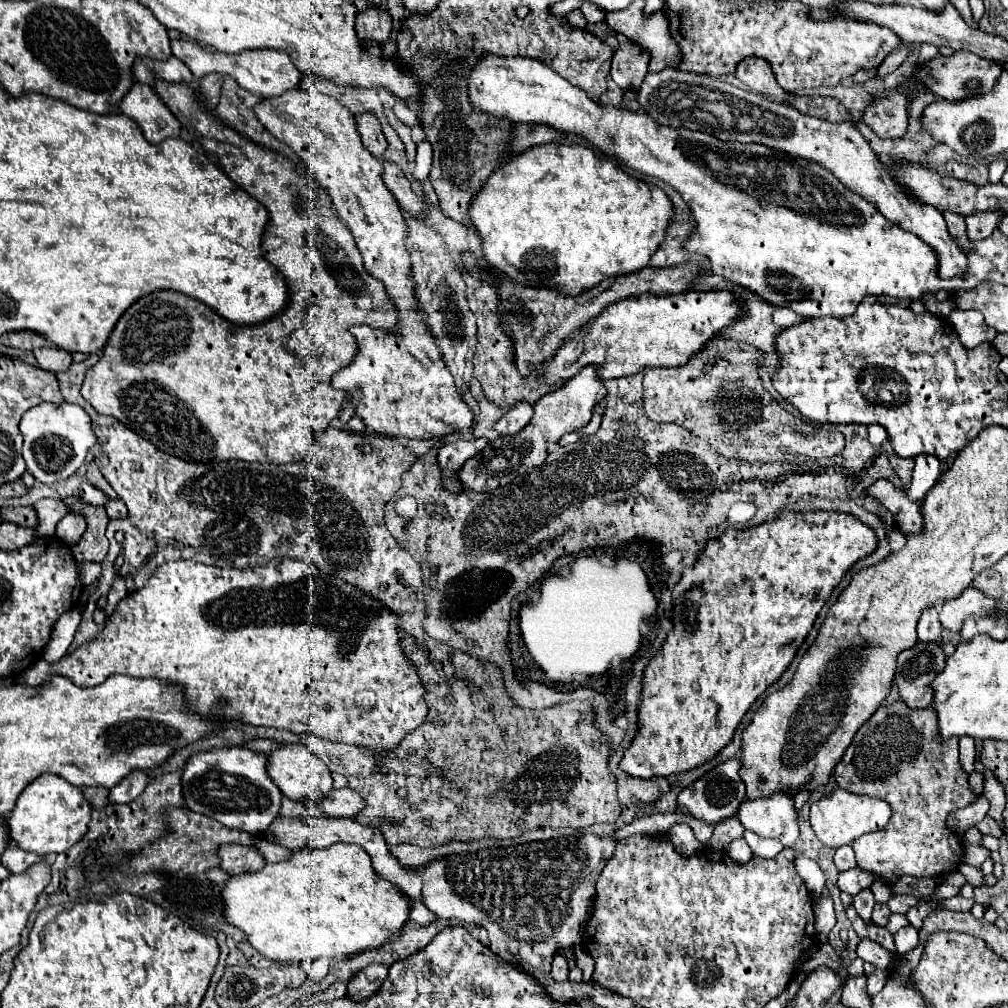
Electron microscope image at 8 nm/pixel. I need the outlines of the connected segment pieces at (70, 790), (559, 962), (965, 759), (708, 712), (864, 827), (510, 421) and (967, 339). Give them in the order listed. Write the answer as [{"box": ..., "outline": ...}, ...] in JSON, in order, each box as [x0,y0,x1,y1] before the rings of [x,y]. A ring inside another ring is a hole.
[{"box":[8,773,92,857],"outline":[[[44,773],[40,779],[34,779],[18,797],[12,817],[8,819],[10,835],[18,841],[20,849],[34,851],[40,857],[48,853],[68,851],[70,845],[76,845],[88,831],[88,819],[92,817],[92,805],[84,799],[80,787],[72,787],[60,775]]]},{"box":[550,953,568,981],"outline":[[[556,953],[556,955],[554,955],[550,975],[552,975],[552,979],[556,979],[556,981],[566,981],[566,979],[568,979],[568,965],[566,965],[566,957],[564,957],[562,953]]]},{"box":[960,737,974,773],"outline":[[[960,737],[960,763],[968,773],[974,771],[974,739],[972,737]]]},{"box":[620,511,876,779],"outline":[[[836,511],[782,513],[780,517],[766,521],[762,525],[756,525],[750,529],[740,529],[740,531],[730,527],[720,537],[710,539],[706,543],[706,547],[700,551],[696,563],[682,571],[682,579],[680,579],[680,583],[676,583],[676,587],[672,591],[672,605],[674,605],[672,607],[672,625],[674,625],[674,629],[668,633],[660,651],[650,659],[650,663],[644,669],[642,695],[640,695],[640,707],[638,707],[638,733],[636,733],[634,741],[630,743],[630,747],[626,749],[626,753],[620,761],[620,769],[632,777],[652,779],[652,777],[666,777],[672,773],[690,771],[690,769],[706,763],[708,759],[716,757],[720,753],[720,749],[724,749],[732,741],[736,727],[740,725],[742,717],[748,713],[752,703],[760,697],[760,693],[764,693],[772,683],[776,683],[780,679],[782,671],[788,669],[798,647],[802,645],[802,641],[810,633],[824,601],[834,591],[834,585],[840,583],[840,579],[844,577],[844,573],[850,569],[852,563],[856,563],[864,555],[872,553],[874,549],[876,549],[876,535],[872,533],[872,529],[868,529],[856,517],[846,515],[846,513],[836,513]]]},{"box":[810,787,890,849],"outline":[[[834,787],[830,793],[822,795],[816,803],[810,805],[810,825],[812,825],[814,833],[816,833],[816,837],[824,845],[834,847],[834,849],[852,843],[860,835],[882,829],[888,823],[888,819],[890,819],[890,805],[886,801],[856,795],[856,793],[844,791],[840,787]]]},{"box":[494,401,534,437],"outline":[[[516,401],[514,407],[494,425],[494,429],[504,437],[504,435],[514,435],[520,429],[526,427],[526,423],[532,419],[534,409],[530,403],[526,401]]]},{"box":[950,311,996,349],"outline":[[[952,311],[950,313],[950,323],[954,327],[954,331],[958,333],[960,341],[966,343],[968,349],[976,347],[978,343],[984,341],[992,341],[996,331],[992,331],[992,327],[988,327],[984,323],[984,317],[980,311]]]}]

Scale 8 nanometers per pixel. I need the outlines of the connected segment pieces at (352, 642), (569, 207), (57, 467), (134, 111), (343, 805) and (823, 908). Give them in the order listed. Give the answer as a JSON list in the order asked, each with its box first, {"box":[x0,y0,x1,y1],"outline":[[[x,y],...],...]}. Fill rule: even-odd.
[{"box":[16,559,426,749],"outline":[[[180,559],[180,561],[168,561],[160,565],[140,591],[134,591],[132,595],[126,595],[124,599],[120,599],[114,613],[104,623],[104,629],[94,639],[84,641],[76,651],[64,655],[56,663],[38,659],[32,667],[28,667],[28,671],[24,671],[18,677],[16,683],[24,687],[46,687],[52,675],[64,675],[78,687],[96,687],[116,673],[136,677],[136,679],[170,681],[182,689],[186,709],[200,713],[200,715],[218,715],[220,719],[234,719],[234,721],[250,723],[250,725],[266,725],[266,727],[286,729],[294,733],[314,733],[322,739],[340,741],[348,745],[364,745],[370,749],[390,749],[390,747],[396,747],[408,731],[424,723],[424,715],[426,715],[426,703],[422,699],[424,691],[416,675],[416,667],[412,667],[412,663],[402,655],[398,639],[400,639],[398,615],[392,615],[378,601],[364,595],[362,591],[356,591],[352,585],[336,577],[320,573],[318,567],[314,567],[308,561],[282,559],[282,561],[276,561],[276,567],[266,565],[266,567],[256,567],[254,571],[252,569],[238,571],[238,569],[220,569],[220,567],[202,565],[198,561]]]},{"box":[470,141,672,297],"outline":[[[550,141],[544,145],[536,145],[530,147],[526,151],[522,151],[516,159],[504,163],[502,167],[498,167],[488,181],[484,183],[484,187],[476,193],[476,197],[470,203],[470,221],[476,227],[480,239],[482,239],[482,257],[498,271],[502,271],[508,279],[512,279],[514,283],[524,283],[526,287],[548,287],[548,289],[556,289],[562,295],[568,297],[576,297],[592,287],[596,287],[598,283],[602,283],[604,279],[612,279],[612,277],[620,277],[620,275],[628,275],[628,273],[636,273],[640,269],[644,269],[652,257],[652,253],[660,247],[660,243],[664,241],[666,235],[666,227],[670,223],[672,217],[672,203],[666,197],[666,193],[650,183],[638,181],[636,177],[630,177],[626,171],[622,171],[616,163],[612,163],[606,155],[602,155],[598,149],[590,147],[590,145],[566,145],[566,143],[558,143],[558,141]]]},{"box":[20,403,96,483],"outline":[[[40,403],[32,409],[28,409],[24,415],[22,415],[22,421],[20,421],[20,431],[24,435],[24,461],[26,461],[26,467],[28,471],[40,481],[40,483],[54,483],[54,481],[60,481],[60,479],[68,479],[70,475],[74,475],[78,471],[78,467],[84,463],[86,455],[92,451],[92,447],[96,445],[96,433],[92,431],[92,421],[88,417],[88,413],[74,405],[74,403]]]},{"box":[118,83,180,143],"outline":[[[134,83],[118,107],[126,117],[136,121],[150,143],[162,143],[168,137],[180,135],[180,123],[148,85]]]},{"box":[314,787,364,817],"outline":[[[344,787],[332,789],[320,803],[314,805],[320,807],[326,817],[354,817],[364,807],[364,799],[356,795],[356,791]]]},{"box":[814,897,836,939],"outline":[[[818,897],[814,903],[814,915],[816,915],[816,933],[820,939],[824,939],[830,929],[836,925],[836,911],[830,897]]]}]

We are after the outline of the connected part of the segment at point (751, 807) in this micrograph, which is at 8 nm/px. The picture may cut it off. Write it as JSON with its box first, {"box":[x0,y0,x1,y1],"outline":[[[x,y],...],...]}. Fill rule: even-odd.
{"box":[738,791,798,847],"outline":[[[774,791],[770,797],[744,801],[738,809],[738,819],[744,829],[750,829],[760,837],[776,839],[784,847],[794,847],[798,839],[794,797],[786,791]]]}

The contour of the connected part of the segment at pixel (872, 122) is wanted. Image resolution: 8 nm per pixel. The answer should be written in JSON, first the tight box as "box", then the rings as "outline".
{"box":[862,93,908,139],"outline":[[[894,93],[888,99],[870,103],[862,113],[862,121],[884,139],[904,137],[908,129],[906,107],[908,107],[908,99],[900,93]]]}

